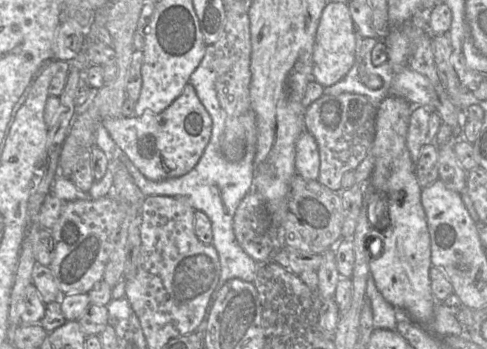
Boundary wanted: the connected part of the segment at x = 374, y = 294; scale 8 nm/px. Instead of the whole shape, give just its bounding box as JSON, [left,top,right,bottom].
[366,275,409,330]

